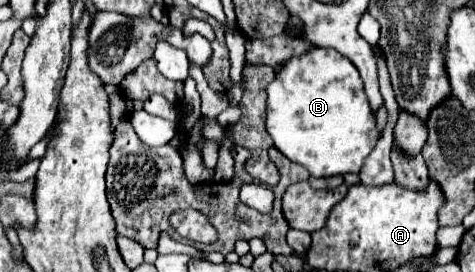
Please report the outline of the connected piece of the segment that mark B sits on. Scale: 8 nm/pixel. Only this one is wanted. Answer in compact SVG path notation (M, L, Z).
M311 48L307 54L291 58L275 72L275 80L265 92L265 128L275 148L305 166L315 178L359 172L365 158L381 140L381 130L365 96L359 70L337 50Z

